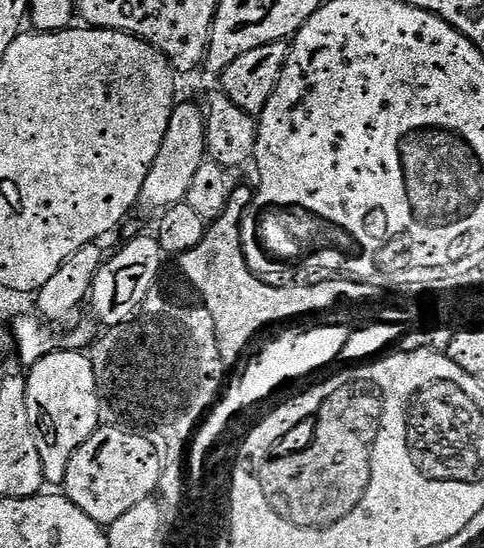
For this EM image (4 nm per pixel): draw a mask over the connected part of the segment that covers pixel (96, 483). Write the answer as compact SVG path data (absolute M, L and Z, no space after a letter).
M99 426L68 461L64 494L99 525L115 523L132 505L159 490L161 466L142 433L123 426Z

